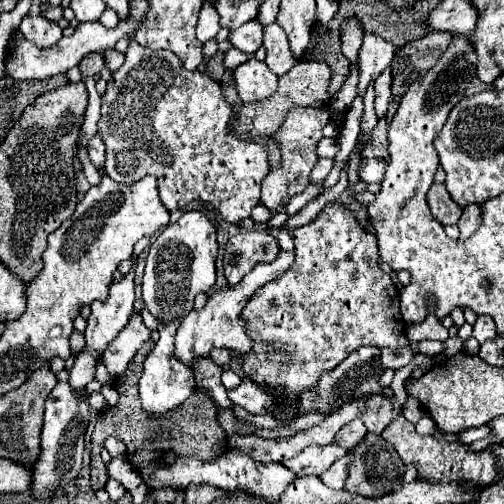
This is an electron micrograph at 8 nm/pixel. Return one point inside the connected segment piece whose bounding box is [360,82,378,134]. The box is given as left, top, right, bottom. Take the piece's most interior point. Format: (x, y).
(369, 120)

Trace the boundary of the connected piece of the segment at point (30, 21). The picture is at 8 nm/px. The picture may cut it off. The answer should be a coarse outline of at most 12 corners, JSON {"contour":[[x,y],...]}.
{"contour":[[25,16],[19,24],[25,40],[51,48],[61,38],[57,22]]}

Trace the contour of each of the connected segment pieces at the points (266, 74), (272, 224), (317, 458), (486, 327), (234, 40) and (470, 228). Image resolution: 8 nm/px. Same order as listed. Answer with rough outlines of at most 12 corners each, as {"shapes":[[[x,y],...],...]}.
{"shapes":[[[255,57],[235,70],[243,102],[271,98],[279,76]],[[283,211],[267,222],[269,234],[276,238],[288,218]],[[335,444],[311,446],[287,460],[297,476],[321,476],[347,454]],[[479,316],[473,324],[473,338],[485,340],[499,338],[495,320]],[[249,20],[229,34],[247,54],[263,44],[263,26]],[[469,204],[457,222],[467,240],[483,222],[481,206]]]}

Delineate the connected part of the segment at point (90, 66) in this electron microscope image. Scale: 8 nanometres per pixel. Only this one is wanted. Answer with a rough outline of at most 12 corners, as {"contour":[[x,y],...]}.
{"contour":[[93,52],[81,66],[83,76],[95,76],[103,70],[105,58]]}

